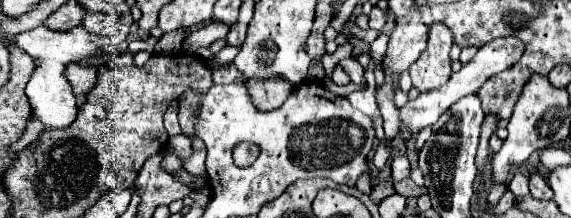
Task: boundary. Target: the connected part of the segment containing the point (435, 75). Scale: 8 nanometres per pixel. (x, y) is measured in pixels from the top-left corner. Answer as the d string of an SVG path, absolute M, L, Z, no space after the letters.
M434 23L430 27L428 47L420 55L418 61L410 65L412 85L418 91L434 89L444 85L450 79L450 47L452 47L452 33L442 23Z

